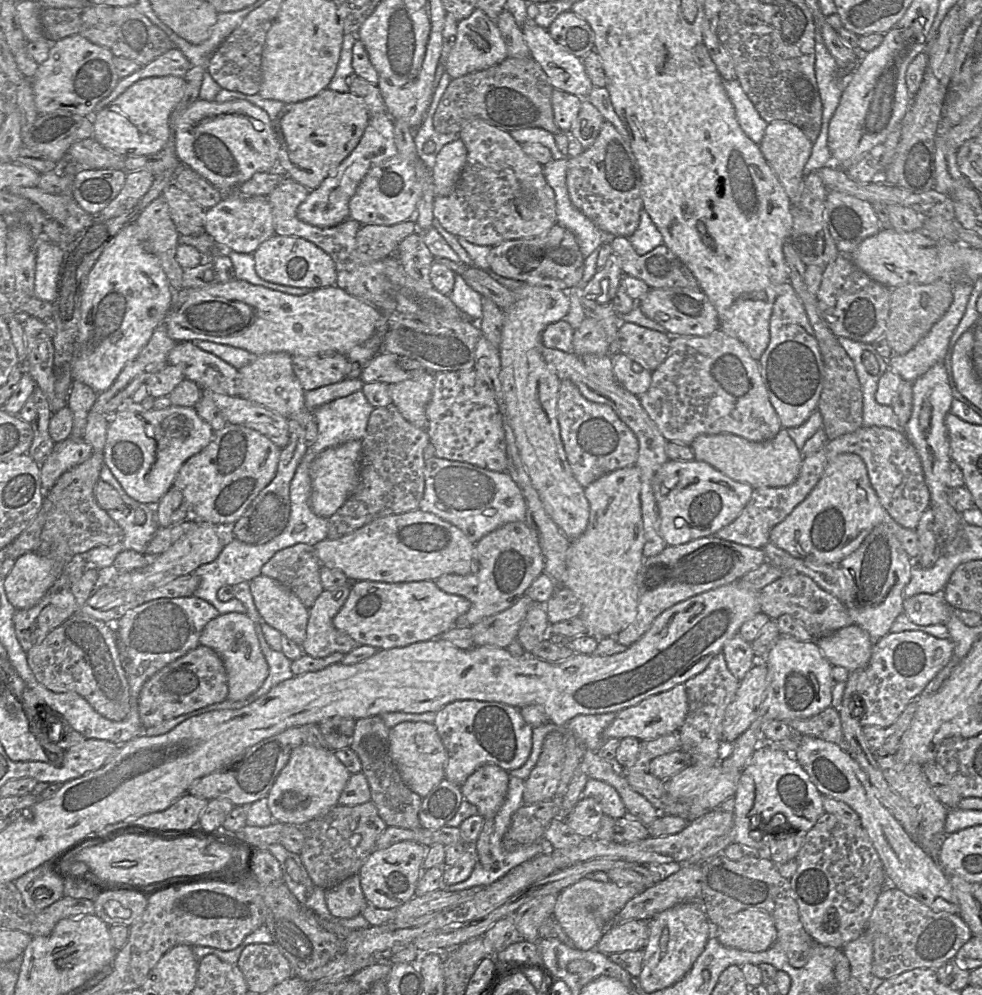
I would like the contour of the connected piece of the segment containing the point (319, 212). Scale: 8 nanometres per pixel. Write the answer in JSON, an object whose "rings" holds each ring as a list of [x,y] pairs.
{"rings":[[[387,112],[371,116],[358,145],[335,171],[309,192],[297,208],[297,218],[321,228],[333,227],[349,219],[349,201],[367,172],[375,165],[394,157],[396,153],[393,119]]]}

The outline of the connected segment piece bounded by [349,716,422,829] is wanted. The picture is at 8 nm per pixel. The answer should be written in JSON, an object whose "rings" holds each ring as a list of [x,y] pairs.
{"rings":[[[379,716],[356,720],[353,736],[349,747],[357,754],[361,762],[361,772],[365,775],[370,787],[371,801],[378,815],[387,826],[406,829],[421,827],[418,813],[421,799],[402,780],[400,773],[389,756],[388,728]]]}

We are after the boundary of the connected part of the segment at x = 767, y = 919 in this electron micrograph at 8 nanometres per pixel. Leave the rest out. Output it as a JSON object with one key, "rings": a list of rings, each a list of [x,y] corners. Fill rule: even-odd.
{"rings":[[[746,909],[725,918],[713,935],[725,947],[760,952],[775,943],[777,930],[769,913]]]}

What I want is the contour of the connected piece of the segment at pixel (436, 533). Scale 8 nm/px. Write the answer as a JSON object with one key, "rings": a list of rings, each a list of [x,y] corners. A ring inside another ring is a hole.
{"rings":[[[416,509],[375,519],[339,539],[326,538],[314,549],[321,565],[342,571],[350,582],[404,583],[472,573],[474,543],[453,524]]]}

